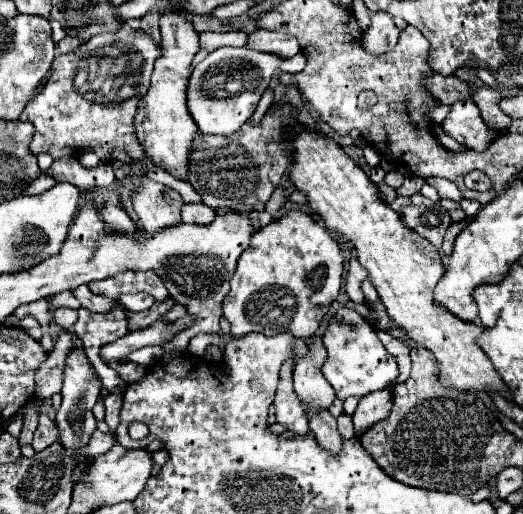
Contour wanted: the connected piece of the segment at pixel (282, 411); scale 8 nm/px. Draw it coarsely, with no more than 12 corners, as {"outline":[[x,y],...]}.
{"outline":[[295,360],[281,366],[275,416],[293,434],[309,432],[309,418],[293,388]]}

